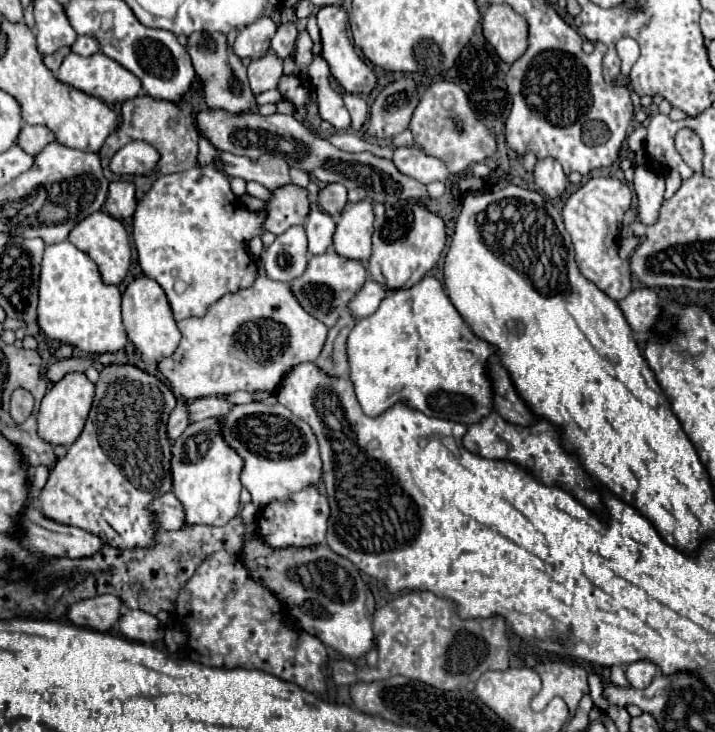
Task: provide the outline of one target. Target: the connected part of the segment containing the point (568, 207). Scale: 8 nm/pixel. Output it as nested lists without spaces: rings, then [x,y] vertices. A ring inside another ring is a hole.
[[[591,177],[575,193],[571,193],[563,205],[565,229],[575,247],[579,271],[615,301],[621,301],[631,293],[629,259],[621,259],[617,253],[623,215],[631,207],[631,199],[633,193],[625,181],[617,177]]]

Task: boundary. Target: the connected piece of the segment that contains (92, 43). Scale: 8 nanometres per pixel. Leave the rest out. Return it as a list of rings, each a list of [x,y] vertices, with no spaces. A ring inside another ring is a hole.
[[[83,35],[83,37],[77,37],[77,41],[73,43],[71,49],[73,49],[75,53],[83,55],[83,57],[89,57],[89,55],[93,55],[93,53],[99,51],[99,45],[97,45],[97,41],[95,41],[93,37]]]

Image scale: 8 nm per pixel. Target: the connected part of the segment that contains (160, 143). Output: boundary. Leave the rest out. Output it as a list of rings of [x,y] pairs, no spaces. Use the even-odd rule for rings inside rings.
[[[137,95],[133,99],[127,99],[121,107],[121,127],[117,129],[117,133],[111,133],[105,141],[105,145],[101,147],[101,165],[105,171],[105,177],[109,181],[117,181],[113,171],[109,169],[109,161],[115,155],[115,151],[119,151],[121,147],[125,147],[129,141],[145,141],[149,145],[153,145],[159,153],[159,161],[157,161],[157,175],[133,175],[133,183],[137,185],[137,197],[143,197],[153,181],[159,175],[167,175],[167,173],[175,173],[175,171],[185,171],[197,165],[197,141],[199,141],[199,131],[195,127],[195,117],[193,117],[193,109],[189,103],[171,103],[171,101],[163,101],[163,99],[153,99],[149,95]]]

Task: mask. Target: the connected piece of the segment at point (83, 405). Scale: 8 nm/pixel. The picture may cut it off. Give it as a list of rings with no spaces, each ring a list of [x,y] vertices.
[[[67,373],[61,381],[53,383],[49,393],[45,393],[41,401],[41,409],[37,417],[39,435],[53,445],[71,445],[81,435],[81,429],[85,425],[85,419],[93,403],[93,391],[95,385],[87,379],[85,373]]]

